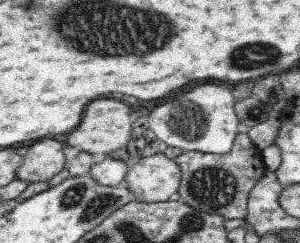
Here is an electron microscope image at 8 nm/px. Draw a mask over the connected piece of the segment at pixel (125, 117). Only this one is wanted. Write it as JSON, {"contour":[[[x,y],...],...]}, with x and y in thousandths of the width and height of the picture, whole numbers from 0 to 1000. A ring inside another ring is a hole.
{"contour":[[[327,407],[293,432],[293,465],[280,465],[280,498],[220,556],[227,580],[220,593],[240,605],[267,605],[273,621],[303,634],[343,630],[357,646],[373,642],[380,626],[427,597],[440,572],[440,498],[433,498],[433,440],[413,432],[407,416],[387,407]]]}

